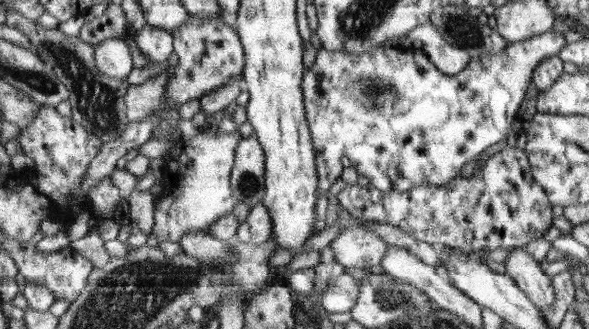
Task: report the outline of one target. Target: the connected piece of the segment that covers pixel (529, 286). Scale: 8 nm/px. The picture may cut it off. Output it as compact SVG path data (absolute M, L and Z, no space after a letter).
M520 247L509 254L505 261L506 272L527 293L528 297L543 311L549 310L556 301L552 276L545 274L533 256Z

